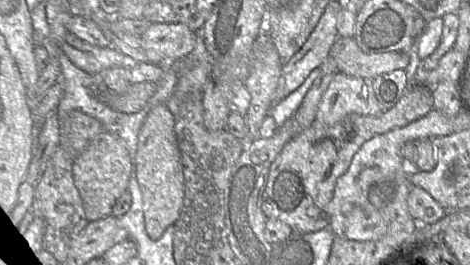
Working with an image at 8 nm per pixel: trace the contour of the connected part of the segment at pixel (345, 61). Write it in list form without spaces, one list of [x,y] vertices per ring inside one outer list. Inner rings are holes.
[[[338,37],[329,56],[336,62],[338,73],[359,78],[375,78],[394,70],[404,70],[409,64],[406,52],[367,54],[353,37]]]

